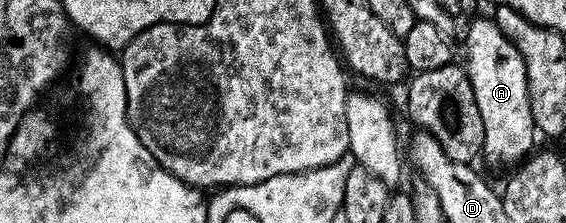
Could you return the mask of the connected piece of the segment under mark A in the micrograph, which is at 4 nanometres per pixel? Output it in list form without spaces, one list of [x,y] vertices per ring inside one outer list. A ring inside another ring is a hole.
[[[491,16],[474,18],[468,25],[464,41],[468,44],[466,68],[470,87],[474,87],[478,115],[482,115],[483,160],[488,160],[492,165],[519,166],[533,152],[532,144],[538,138],[530,107],[526,63],[518,47],[502,35],[498,23]]]

